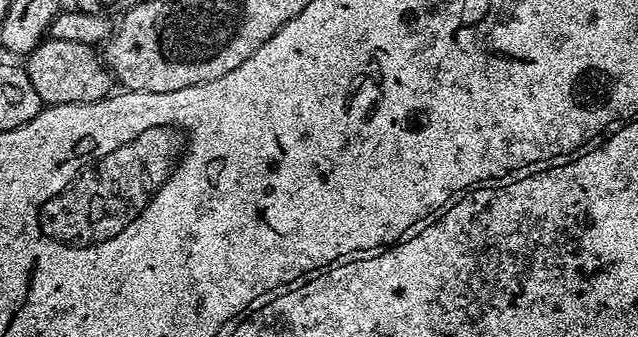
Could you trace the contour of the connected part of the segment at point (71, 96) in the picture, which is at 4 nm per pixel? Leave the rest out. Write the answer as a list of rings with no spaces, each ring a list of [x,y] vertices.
[[[45,38],[33,52],[27,53],[26,60],[30,82],[34,82],[34,90],[38,90],[38,98],[45,105],[98,102],[113,95],[112,70],[104,63],[101,53],[91,44]]]

